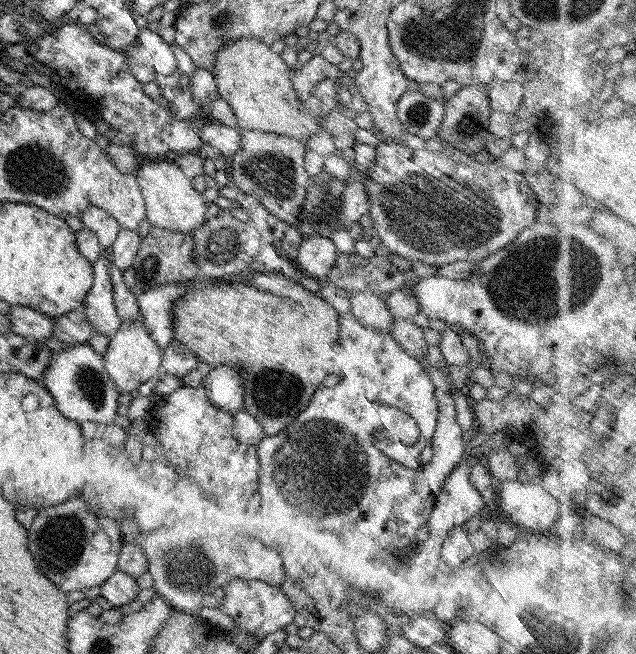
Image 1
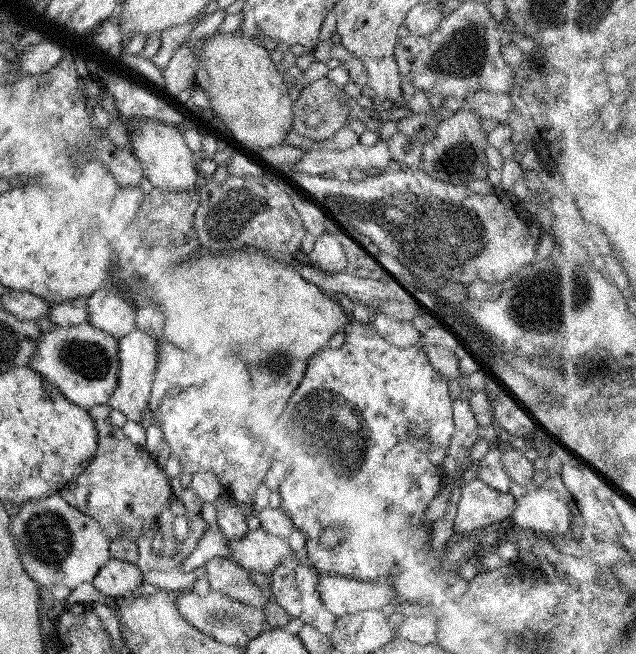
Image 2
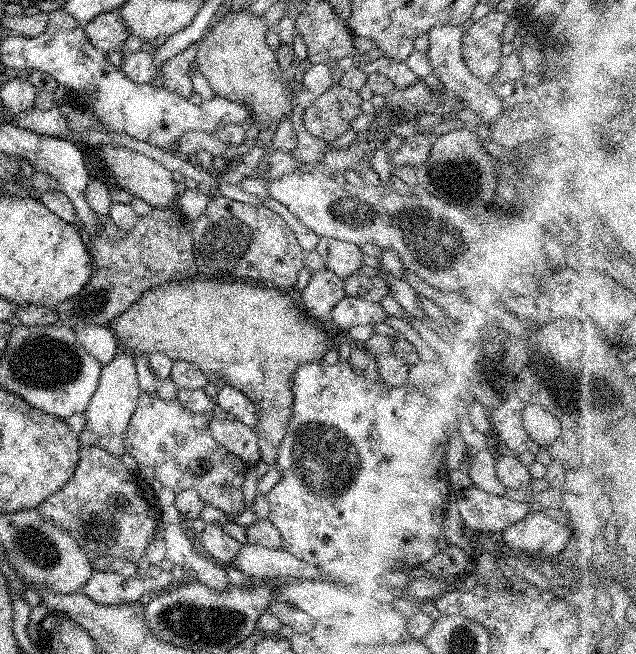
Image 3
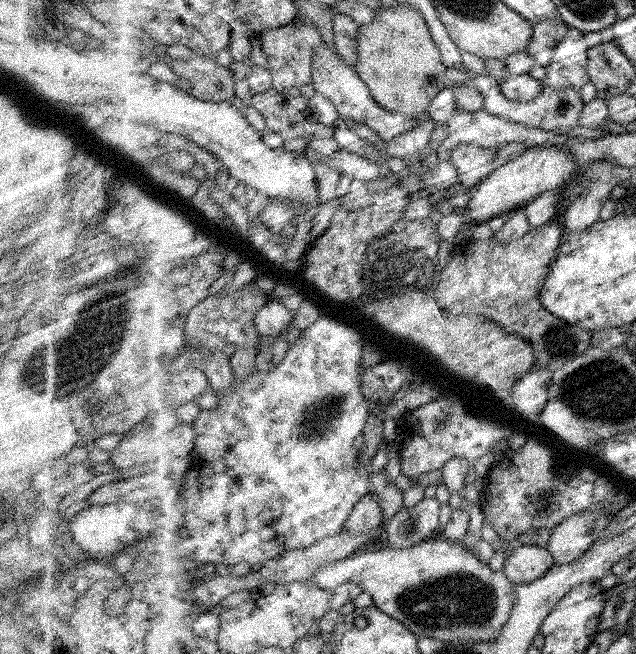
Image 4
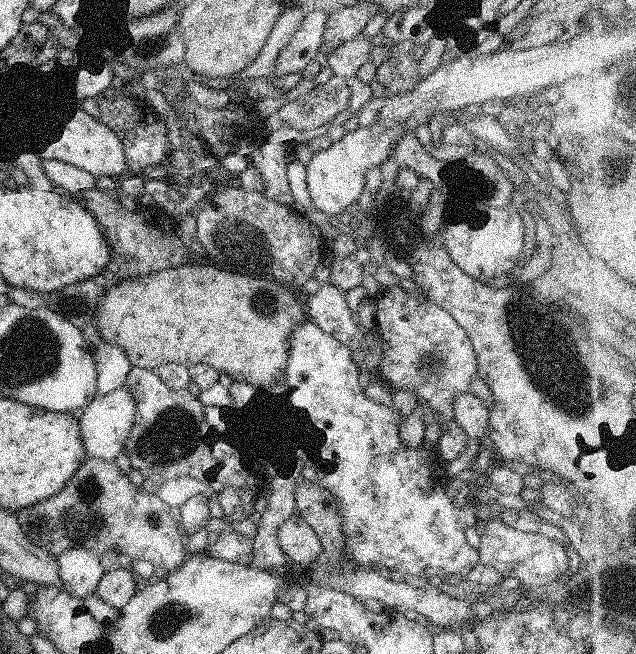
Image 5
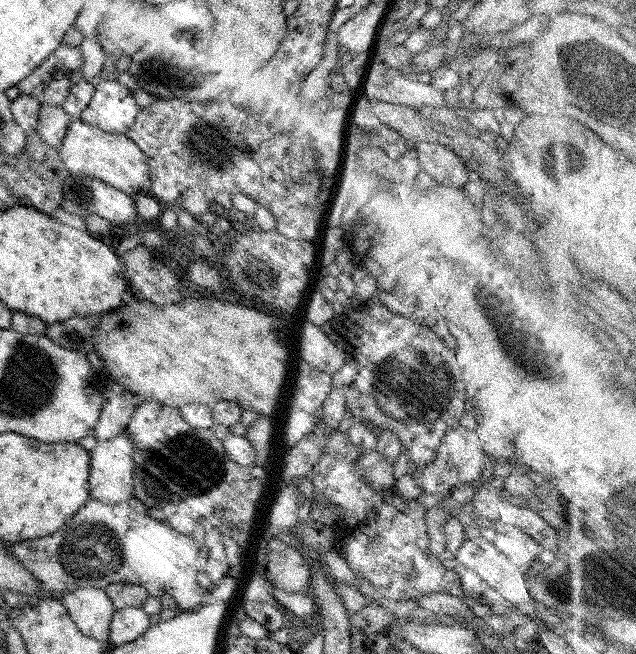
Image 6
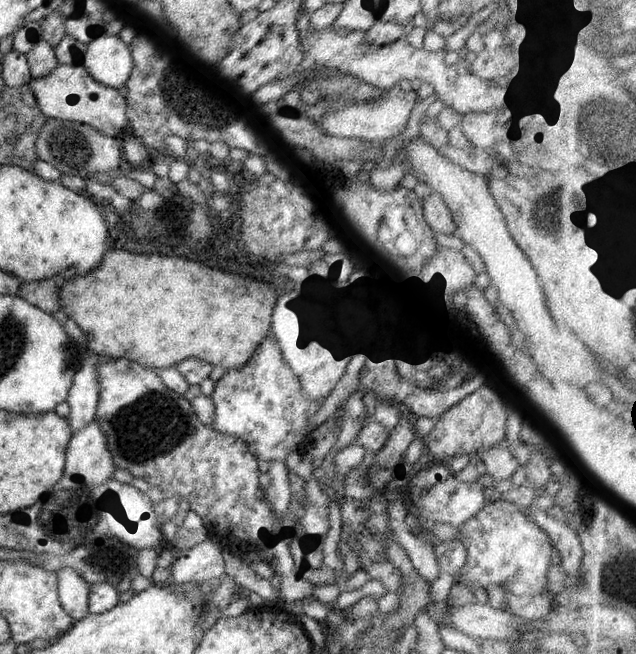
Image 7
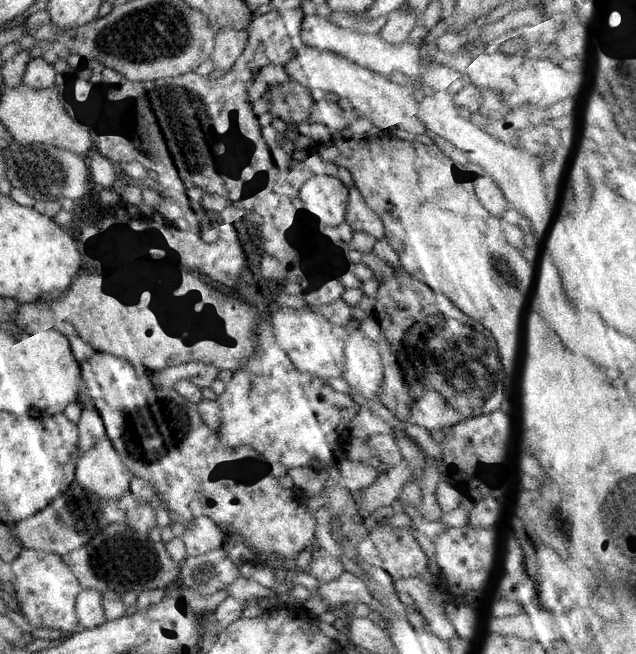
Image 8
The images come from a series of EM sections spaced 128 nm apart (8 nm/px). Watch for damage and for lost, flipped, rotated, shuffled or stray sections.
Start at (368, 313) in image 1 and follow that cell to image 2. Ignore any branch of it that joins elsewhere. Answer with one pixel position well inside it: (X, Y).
(402, 335)

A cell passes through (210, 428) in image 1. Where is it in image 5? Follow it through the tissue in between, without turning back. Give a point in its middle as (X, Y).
(170, 439)

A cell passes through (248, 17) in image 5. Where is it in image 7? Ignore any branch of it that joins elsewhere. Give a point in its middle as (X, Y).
(194, 1)

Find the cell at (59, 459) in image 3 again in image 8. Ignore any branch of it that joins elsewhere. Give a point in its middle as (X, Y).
(9, 466)

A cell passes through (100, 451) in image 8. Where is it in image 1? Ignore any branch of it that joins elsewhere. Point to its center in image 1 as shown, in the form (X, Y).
(132, 357)

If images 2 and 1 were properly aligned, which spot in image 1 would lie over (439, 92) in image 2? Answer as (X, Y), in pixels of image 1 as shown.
(435, 72)

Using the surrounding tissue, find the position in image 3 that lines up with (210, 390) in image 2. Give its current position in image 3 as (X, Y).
(190, 404)

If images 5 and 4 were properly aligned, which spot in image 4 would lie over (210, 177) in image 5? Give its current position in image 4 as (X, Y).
(440, 211)

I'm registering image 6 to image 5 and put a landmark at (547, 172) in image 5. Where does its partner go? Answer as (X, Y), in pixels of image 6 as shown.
(510, 148)

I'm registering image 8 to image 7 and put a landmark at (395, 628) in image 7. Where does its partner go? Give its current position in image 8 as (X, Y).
(426, 634)

